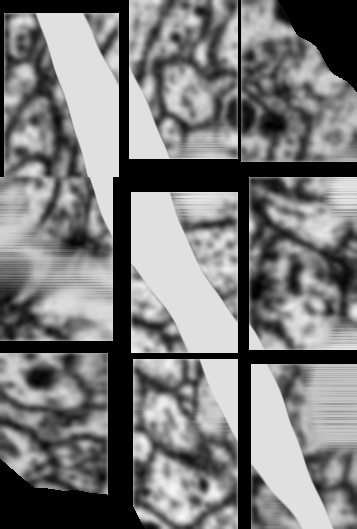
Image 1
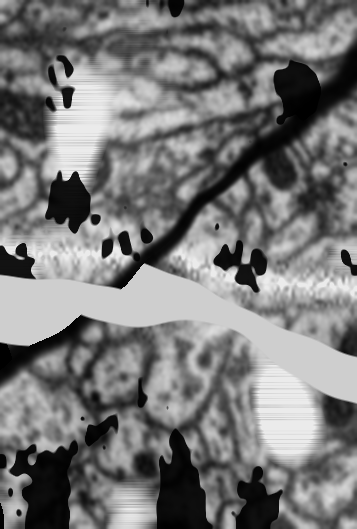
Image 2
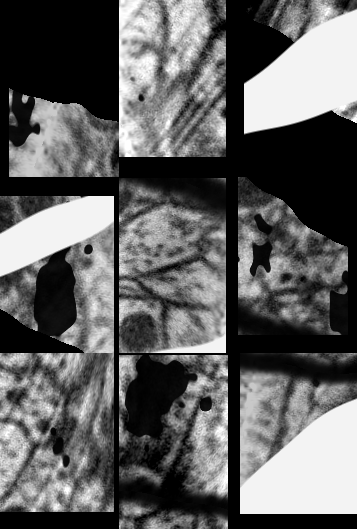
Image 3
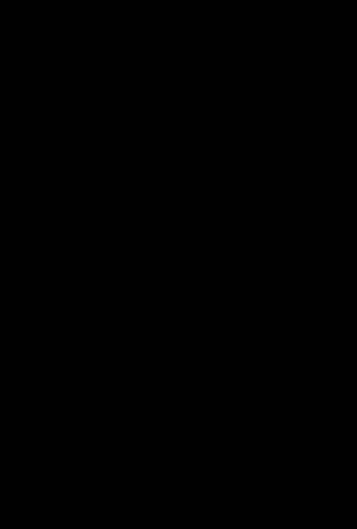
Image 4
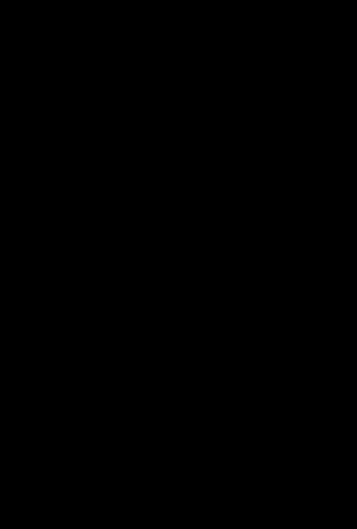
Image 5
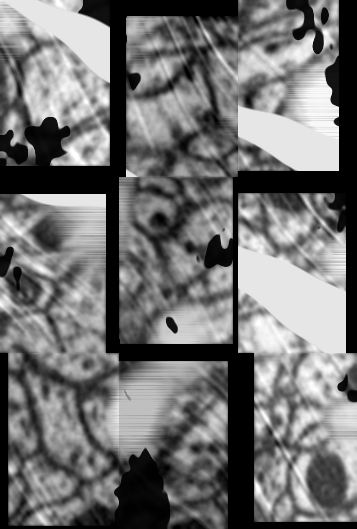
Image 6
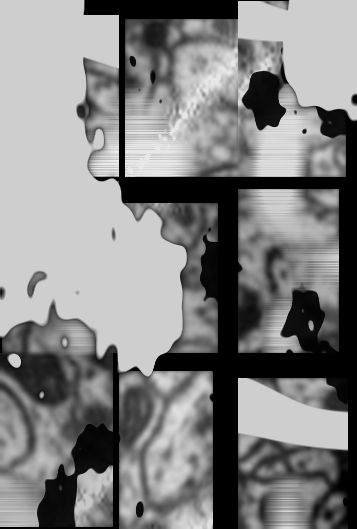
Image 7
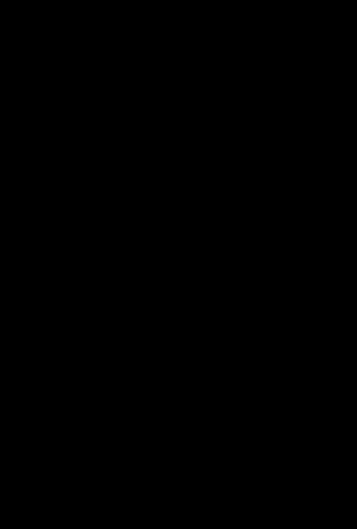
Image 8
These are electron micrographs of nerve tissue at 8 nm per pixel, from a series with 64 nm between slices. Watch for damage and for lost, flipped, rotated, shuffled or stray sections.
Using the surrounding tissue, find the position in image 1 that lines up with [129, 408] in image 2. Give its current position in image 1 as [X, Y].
[296, 379]

